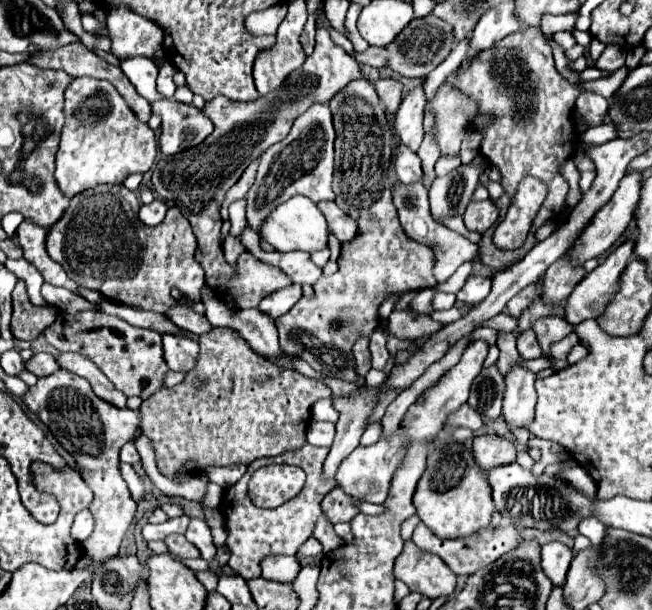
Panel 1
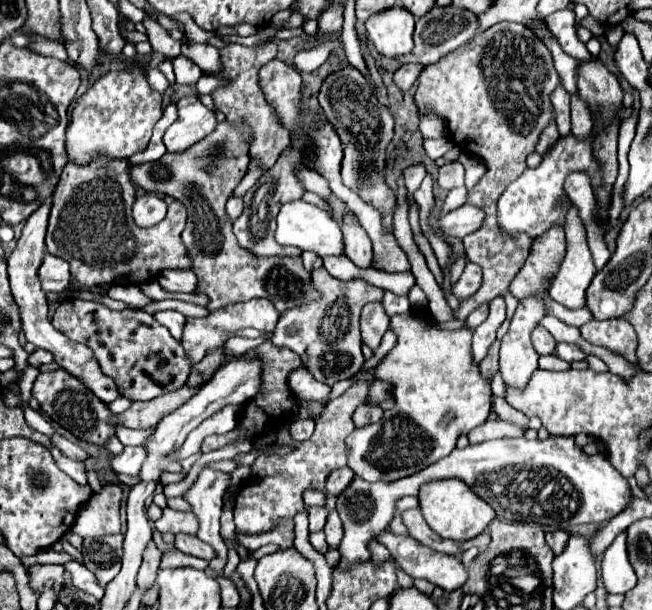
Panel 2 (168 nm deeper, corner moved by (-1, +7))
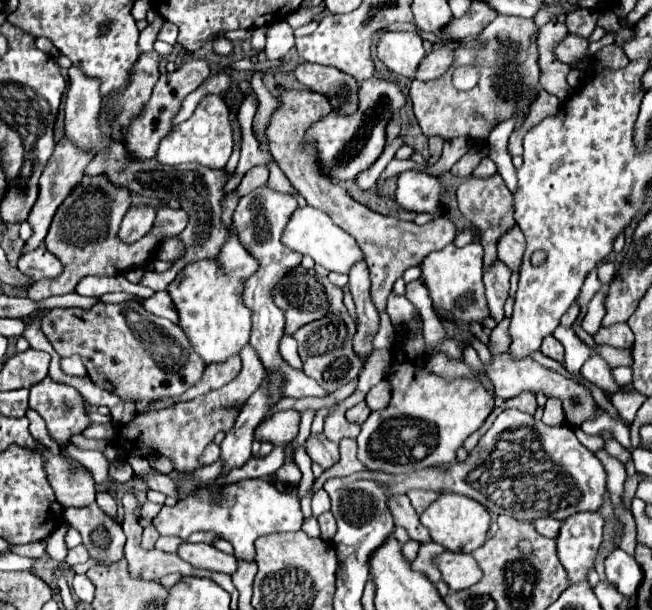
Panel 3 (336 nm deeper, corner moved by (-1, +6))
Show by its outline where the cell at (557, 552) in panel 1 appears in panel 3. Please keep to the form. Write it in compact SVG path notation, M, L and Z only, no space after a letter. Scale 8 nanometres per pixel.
M536 518L534 520L534 526L536 530L546 536L546 538L556 538L558 536L558 528L560 528L560 520L554 520L554 518Z

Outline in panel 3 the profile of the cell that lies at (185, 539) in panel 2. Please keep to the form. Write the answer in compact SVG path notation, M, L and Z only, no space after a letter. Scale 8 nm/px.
M184 542L178 550L178 556L192 564L194 568L210 570L210 572L224 572L224 574L234 574L238 570L236 558L232 554L224 554L216 550L212 544L190 544Z

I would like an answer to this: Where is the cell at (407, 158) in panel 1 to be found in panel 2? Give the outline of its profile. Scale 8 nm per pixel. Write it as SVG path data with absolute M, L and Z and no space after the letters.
M412 163L412 165L408 165L404 169L404 181L406 181L408 193L414 193L420 187L420 183L422 183L424 177L426 177L424 163Z

